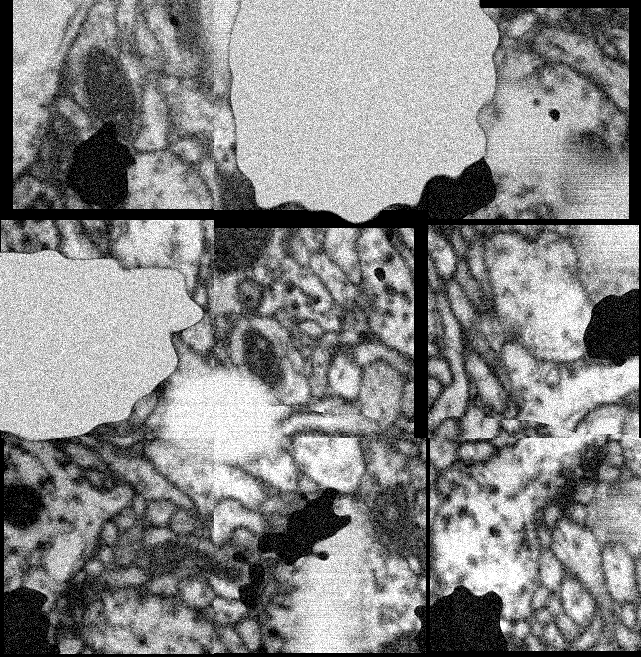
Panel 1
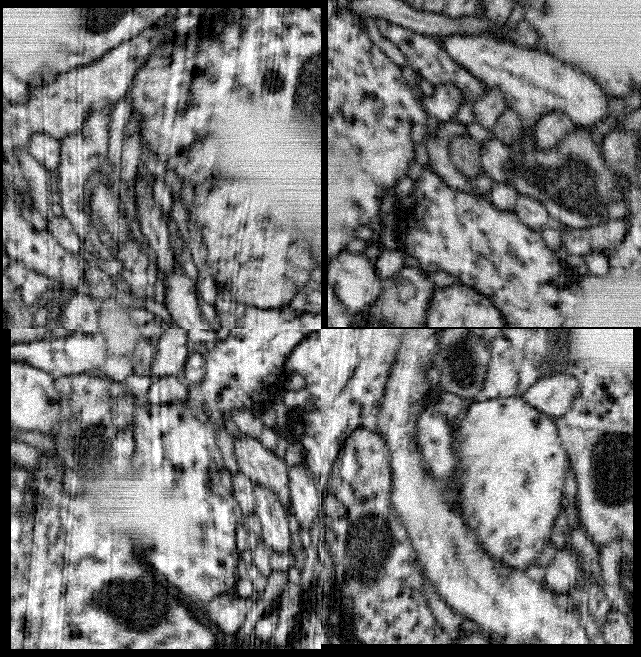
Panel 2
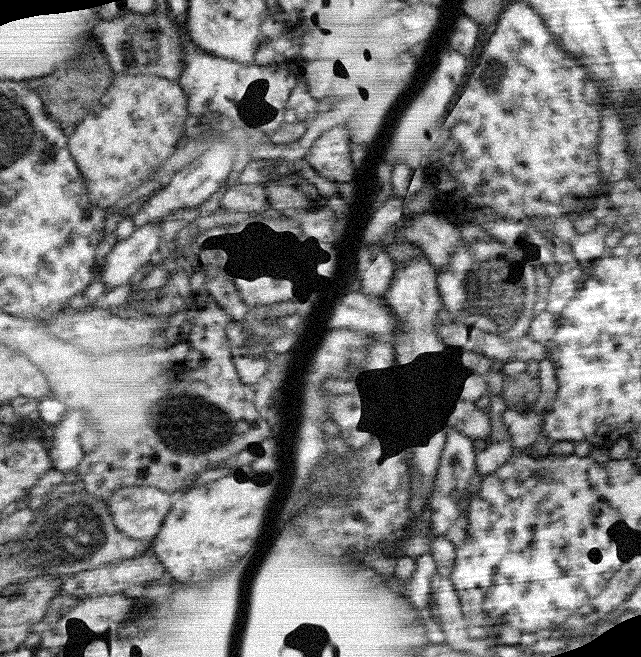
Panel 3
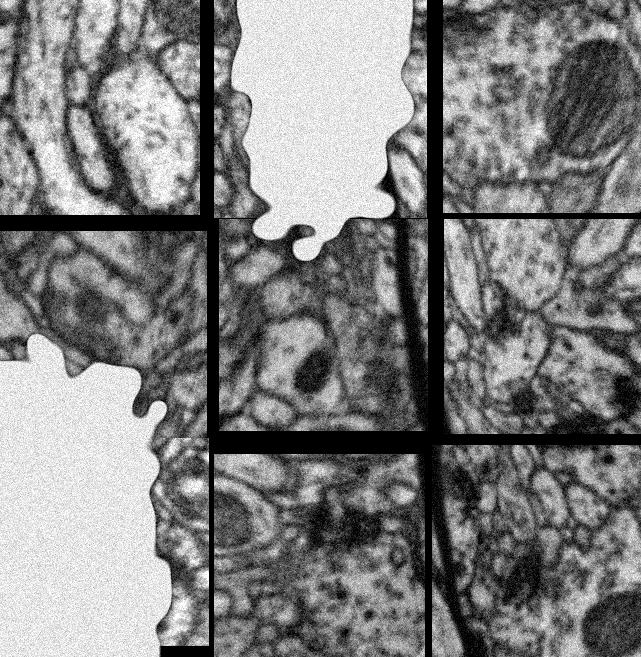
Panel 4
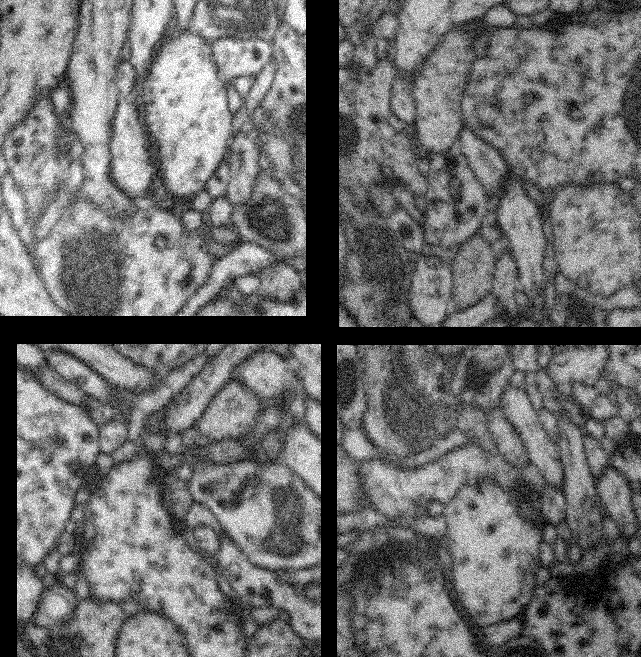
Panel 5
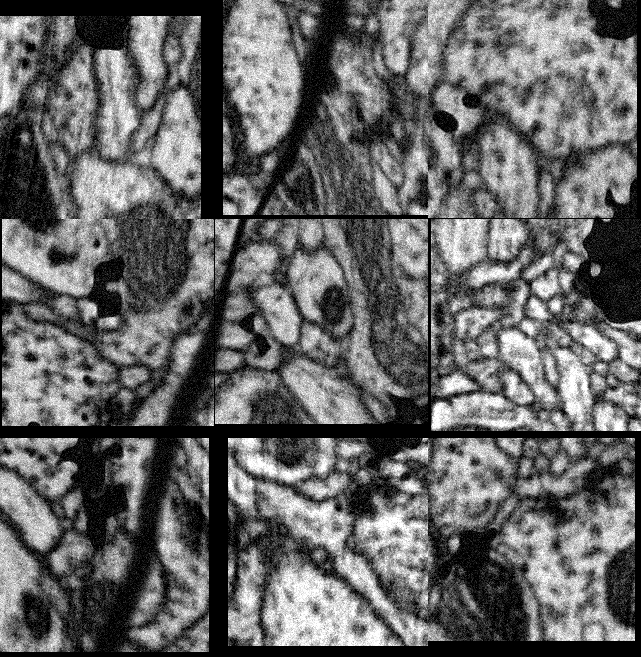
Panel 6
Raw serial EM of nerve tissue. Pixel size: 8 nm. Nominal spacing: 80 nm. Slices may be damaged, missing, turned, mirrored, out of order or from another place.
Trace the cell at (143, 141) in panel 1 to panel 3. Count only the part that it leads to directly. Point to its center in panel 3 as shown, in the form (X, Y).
(144, 568)

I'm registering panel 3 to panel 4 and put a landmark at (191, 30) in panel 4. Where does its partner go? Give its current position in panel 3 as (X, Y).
(97, 518)

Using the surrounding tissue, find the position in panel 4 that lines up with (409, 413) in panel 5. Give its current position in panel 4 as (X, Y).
(391, 382)

